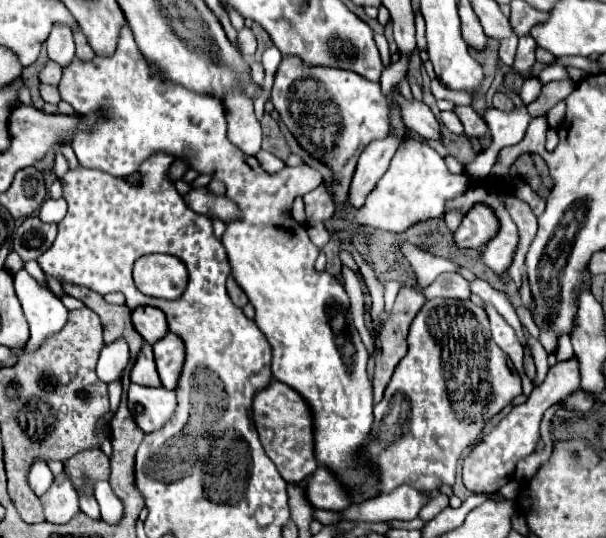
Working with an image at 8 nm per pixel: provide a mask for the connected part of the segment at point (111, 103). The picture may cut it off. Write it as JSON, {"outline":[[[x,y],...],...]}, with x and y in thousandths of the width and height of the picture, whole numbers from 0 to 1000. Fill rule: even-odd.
{"outline":[[[205,52],[195,74],[195,89],[188,104],[168,108],[158,104],[152,115],[135,115],[122,108],[109,126],[99,149],[99,182],[116,190],[129,216],[135,216],[135,238],[129,238],[119,275],[132,309],[155,312],[178,320],[185,327],[211,327],[221,323],[244,290],[261,283],[281,286],[294,297],[307,297],[307,305],[323,316],[327,323],[343,323],[373,342],[373,368],[383,372],[393,390],[396,405],[373,413],[373,431],[366,439],[366,457],[373,461],[380,509],[386,513],[389,528],[406,543],[413,565],[422,576],[422,602],[442,628],[452,665],[449,665],[449,695],[455,706],[488,721],[498,732],[518,770],[518,836],[528,862],[541,866],[558,881],[568,903],[581,914],[584,933],[597,933],[627,918],[624,896],[617,877],[601,870],[587,855],[591,833],[604,825],[614,799],[614,714],[604,699],[604,673],[607,651],[581,602],[578,584],[578,554],[561,528],[561,520],[541,506],[525,506],[518,487],[525,480],[525,461],[515,454],[508,439],[508,424],[498,413],[482,405],[482,375],[488,364],[502,364],[505,357],[518,353],[531,327],[525,316],[512,309],[495,312],[469,312],[459,323],[442,323],[432,312],[416,312],[409,294],[373,257],[373,219],[370,219],[370,193],[356,178],[323,175],[310,164],[290,160],[248,119],[231,100],[218,56]],[[162,204],[175,204],[175,219],[162,223]],[[314,268],[320,279],[317,290],[304,290],[304,271]]]}

